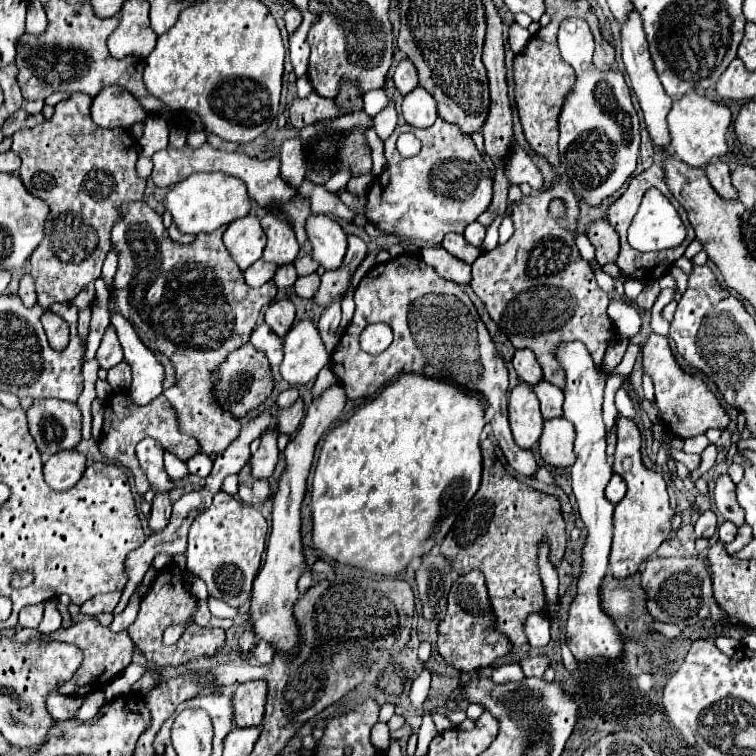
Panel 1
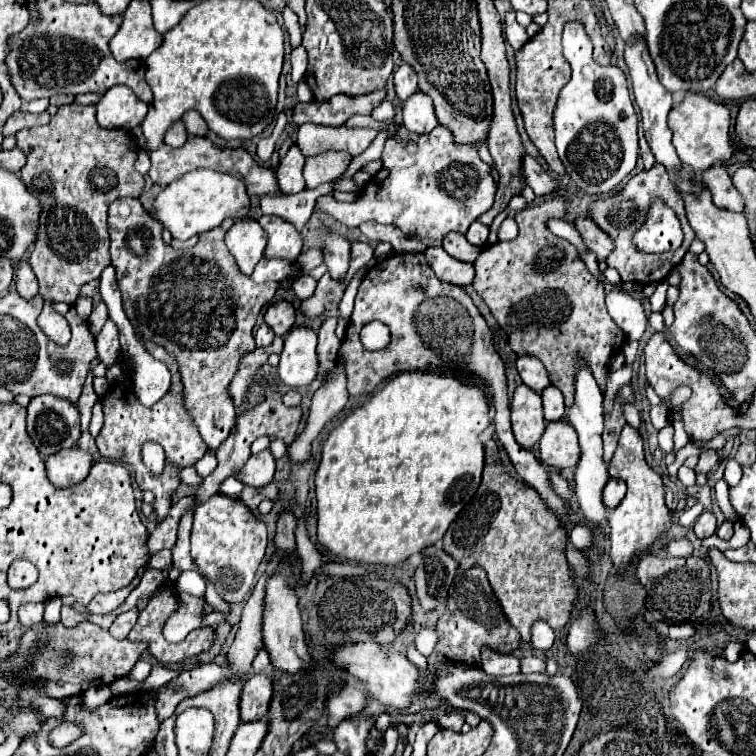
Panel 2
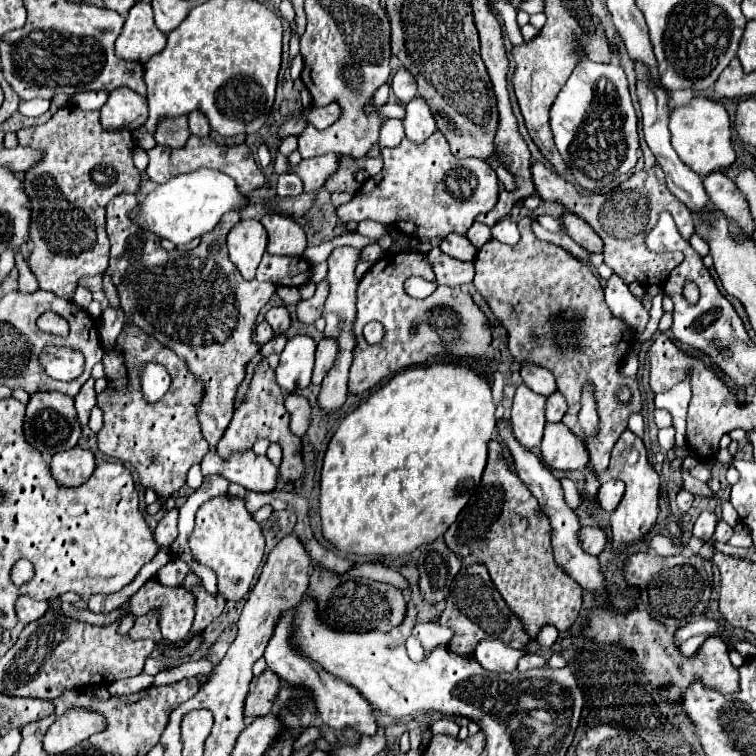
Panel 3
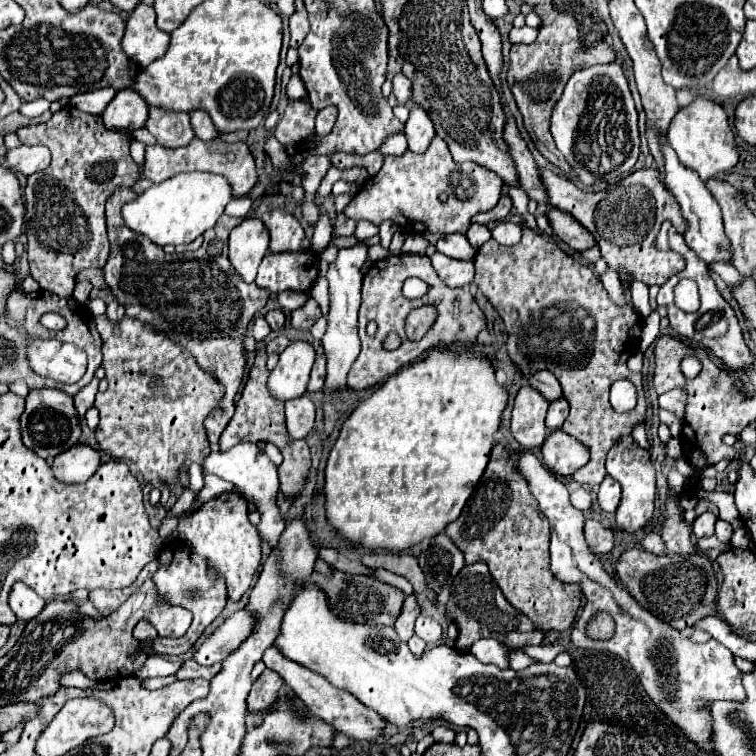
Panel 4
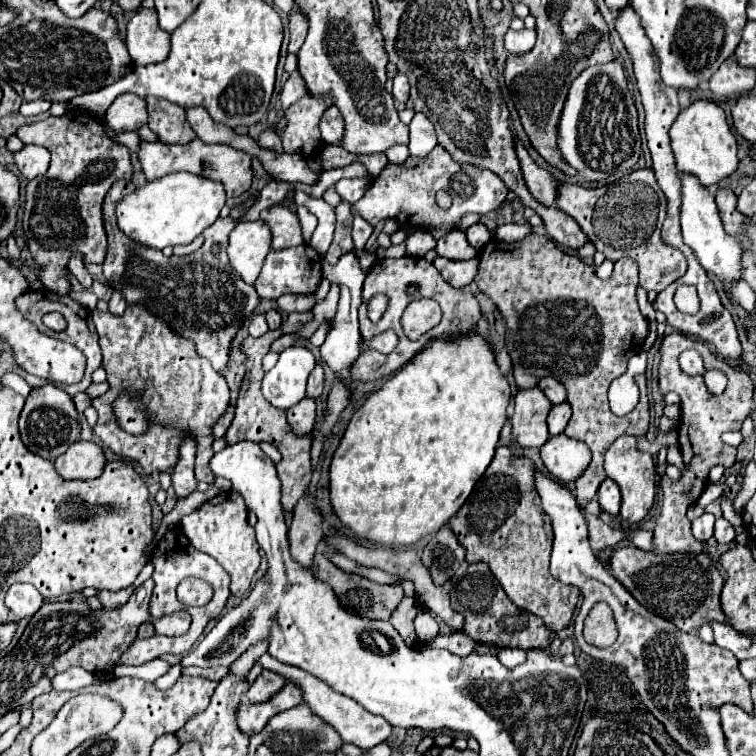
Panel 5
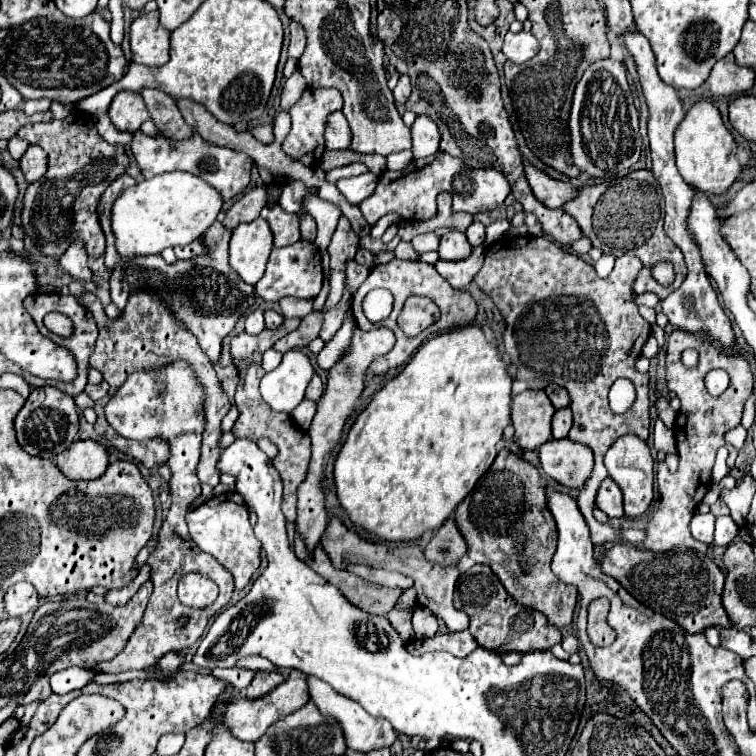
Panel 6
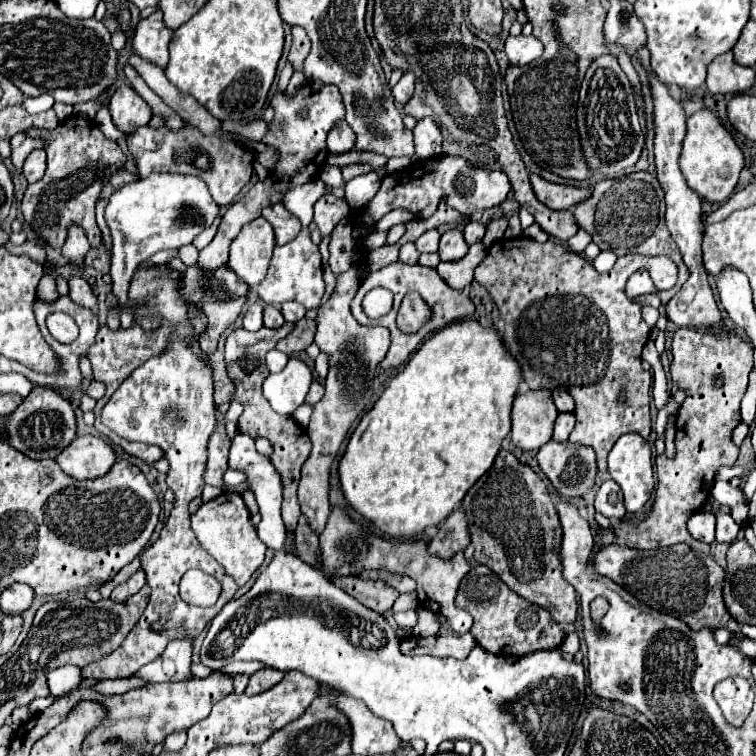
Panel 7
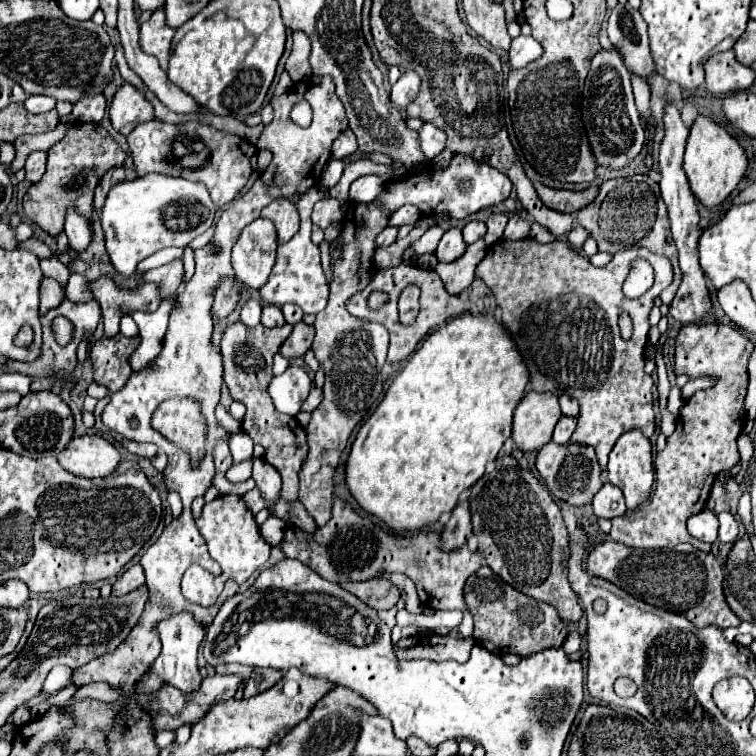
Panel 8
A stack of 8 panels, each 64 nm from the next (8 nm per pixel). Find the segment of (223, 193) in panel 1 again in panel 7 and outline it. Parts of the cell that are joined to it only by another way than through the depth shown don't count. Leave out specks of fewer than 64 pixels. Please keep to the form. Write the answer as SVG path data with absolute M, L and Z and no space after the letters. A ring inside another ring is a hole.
M152 174L122 186L110 196L106 222L112 234L112 294L120 306L128 300L128 286L138 264L158 250L190 244L200 232L212 226L220 206L214 202L208 186L190 174Z

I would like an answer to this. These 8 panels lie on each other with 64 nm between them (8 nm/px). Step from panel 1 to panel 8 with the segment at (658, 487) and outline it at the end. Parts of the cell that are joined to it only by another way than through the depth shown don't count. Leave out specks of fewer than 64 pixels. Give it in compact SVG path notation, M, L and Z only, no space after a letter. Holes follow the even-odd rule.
M640 430L624 432L618 438L618 442L614 444L614 450L610 452L610 460L608 460L608 468L606 470L608 470L608 480L624 492L626 508L628 510L638 508L644 500L648 500L650 490L652 490L652 482L654 482L652 446L650 446L650 440L644 438Z

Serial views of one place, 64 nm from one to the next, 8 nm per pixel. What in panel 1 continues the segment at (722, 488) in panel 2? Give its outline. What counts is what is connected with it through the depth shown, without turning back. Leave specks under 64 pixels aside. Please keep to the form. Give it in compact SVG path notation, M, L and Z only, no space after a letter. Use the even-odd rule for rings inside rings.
M728 474L718 476L716 480L716 488L714 488L714 504L718 508L718 512L734 522L736 526L744 524L744 508L736 504L736 484L730 480Z

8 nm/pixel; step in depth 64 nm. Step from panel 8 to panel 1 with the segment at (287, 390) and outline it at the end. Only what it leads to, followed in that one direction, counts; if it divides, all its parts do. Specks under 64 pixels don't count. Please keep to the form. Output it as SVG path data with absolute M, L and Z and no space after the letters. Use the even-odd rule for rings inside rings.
M310 320L296 322L284 336L284 360L280 374L290 386L300 386L318 376L328 366L330 354L324 348L318 328Z

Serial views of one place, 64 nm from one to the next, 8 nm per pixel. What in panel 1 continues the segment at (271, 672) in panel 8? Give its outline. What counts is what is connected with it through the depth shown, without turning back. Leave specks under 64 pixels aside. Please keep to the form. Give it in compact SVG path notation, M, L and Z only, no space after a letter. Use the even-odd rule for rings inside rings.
M264 682L238 684L232 692L234 726L236 728L258 726L264 716L264 700L266 700L266 684Z

